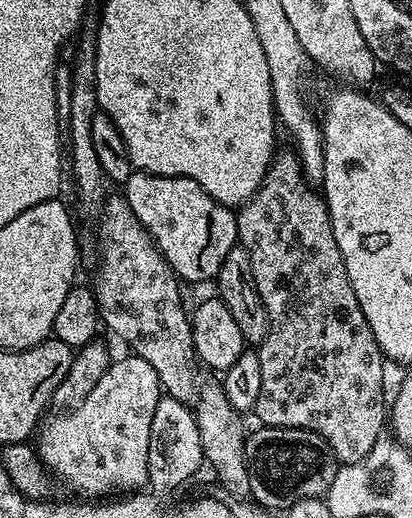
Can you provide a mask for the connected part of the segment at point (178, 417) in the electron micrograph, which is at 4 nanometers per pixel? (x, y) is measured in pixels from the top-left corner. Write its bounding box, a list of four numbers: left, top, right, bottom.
[147,395,203,496]

